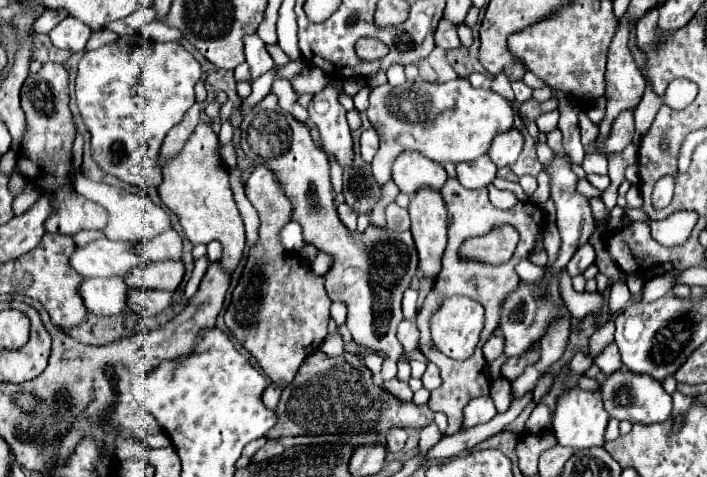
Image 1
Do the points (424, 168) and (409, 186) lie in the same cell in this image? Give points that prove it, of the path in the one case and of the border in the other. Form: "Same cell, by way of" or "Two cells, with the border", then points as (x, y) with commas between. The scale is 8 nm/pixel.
Same cell, by way of (415, 177)

